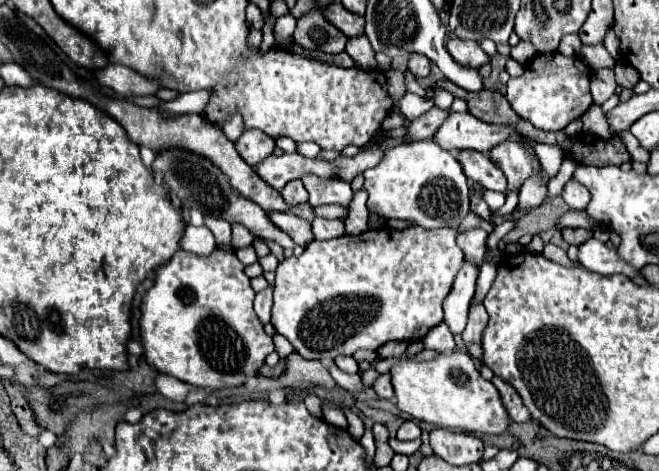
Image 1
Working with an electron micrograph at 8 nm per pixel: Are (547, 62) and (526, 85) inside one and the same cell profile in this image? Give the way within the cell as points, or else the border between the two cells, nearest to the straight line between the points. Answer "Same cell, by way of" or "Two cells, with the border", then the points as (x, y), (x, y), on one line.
Same cell, by way of (543, 79)

